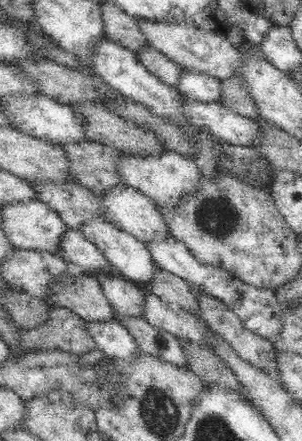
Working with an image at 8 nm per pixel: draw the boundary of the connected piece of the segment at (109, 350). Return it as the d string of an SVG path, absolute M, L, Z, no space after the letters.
M113 319L111 321L86 321L85 328L95 340L96 347L107 358L127 359L133 361L141 352L137 347L135 338L131 337L129 330Z

